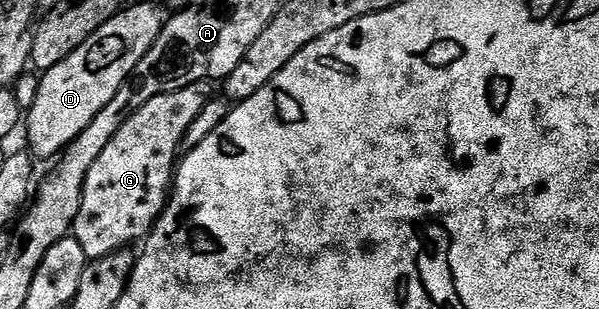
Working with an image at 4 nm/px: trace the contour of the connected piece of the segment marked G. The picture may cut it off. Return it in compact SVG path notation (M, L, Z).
M199 81L182 87L182 91L170 91L150 99L150 103L134 111L134 115L118 127L118 135L114 135L102 155L94 159L94 167L90 167L86 175L82 207L71 231L90 259L135 246L135 241L143 242L151 233L170 200L184 136L213 96L212 89L209 82Z

